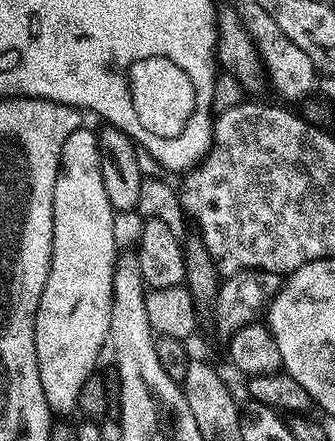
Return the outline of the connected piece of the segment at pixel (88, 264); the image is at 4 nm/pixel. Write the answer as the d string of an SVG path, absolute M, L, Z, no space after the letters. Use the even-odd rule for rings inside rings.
M80 127L80 128L79 128L79 129L78 129L78 130L77 130L77 131L73 131L73 135L69 135L69 139L65 139L65 147L61 147L61 159L60 159L60 160L59 160L59 170L58 170L58 171L57 171L57 179L56 179L56 186L55 186L55 187L53 187L53 247L52 247L52 248L51 248L51 270L50 270L50 271L49 271L49 275L48 275L48 276L47 276L47 282L46 282L46 283L45 283L45 291L44 291L44 292L42 292L42 293L41 293L41 303L40 303L40 304L39 304L39 306L38 306L38 307L37 307L37 315L36 315L36 316L35 316L35 350L36 350L36 351L37 351L37 371L38 371L38 372L39 372L39 378L40 378L40 379L41 379L41 391L45 391L45 403L46 403L46 404L47 404L47 405L48 405L48 406L49 406L49 408L50 408L50 409L51 409L51 412L52 412L52 414L55 414L55 415L59 415L59 413L71 413L71 412L72 412L72 413L73 413L73 414L74 414L74 413L75 413L75 412L76 412L76 410L78 410L78 408L79 408L79 396L80 396L80 395L81 395L81 387L82 387L82 386L83 386L83 384L84 384L84 383L85 383L85 379L89 379L89 378L90 378L90 377L92 377L92 376L93 376L93 374L94 374L94 373L95 373L95 372L96 372L96 369L95 369L95 364L97 364L97 363L98 363L98 361L99 361L99 356L101 356L101 355L102 355L102 353L103 353L103 349L104 349L104 353L105 353L105 346L106 346L106 345L107 345L107 344L108 344L108 341L109 341L109 319L110 319L110 318L111 318L111 300L112 300L112 299L113 299L113 275L114 275L114 274L115 274L115 262L116 262L116 260L117 260L117 248L116 248L116 249L115 249L115 217L116 217L116 218L117 218L117 213L116 213L116 210L114 210L114 209L112 209L112 208L111 208L111 204L110 204L110 203L109 203L109 195L105 195L105 183L104 183L104 181L102 181L102 180L101 180L101 167L102 167L102 166L103 166L103 157L102 157L102 156L101 156L101 154L100 154L100 153L99 153L99 139L98 139L98 136L97 136L97 133L96 133L96 130L95 130L95 129L94 129L94 128L93 128L93 129L92 129L92 130L91 130L91 129L87 129L87 128L88 128L88 127Z

